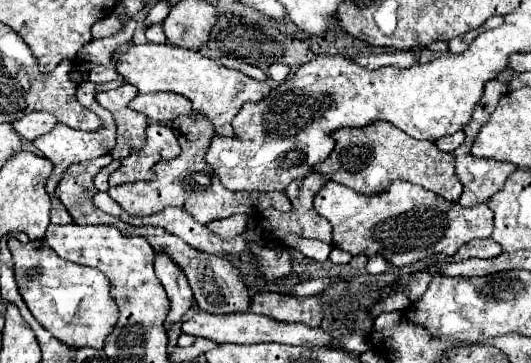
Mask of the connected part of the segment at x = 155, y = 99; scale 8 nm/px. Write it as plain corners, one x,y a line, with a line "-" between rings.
154,92
154,94
138,94
132,104
132,110
146,114
154,122
170,122
180,114
192,110
188,98
172,92

